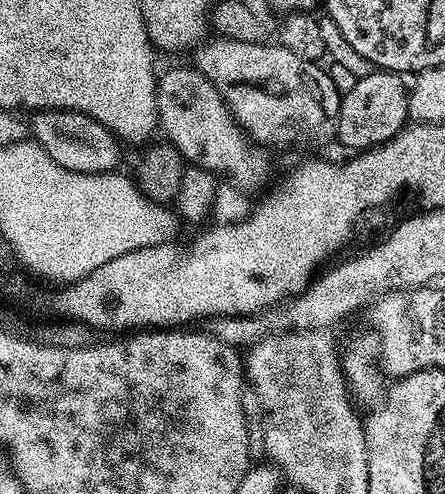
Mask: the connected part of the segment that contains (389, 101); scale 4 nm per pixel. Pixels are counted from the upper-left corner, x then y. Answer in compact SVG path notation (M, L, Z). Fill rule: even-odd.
M373 69L368 76L356 79L349 91L343 92L336 122L336 139L344 147L367 149L393 139L409 122L408 87L399 74Z

